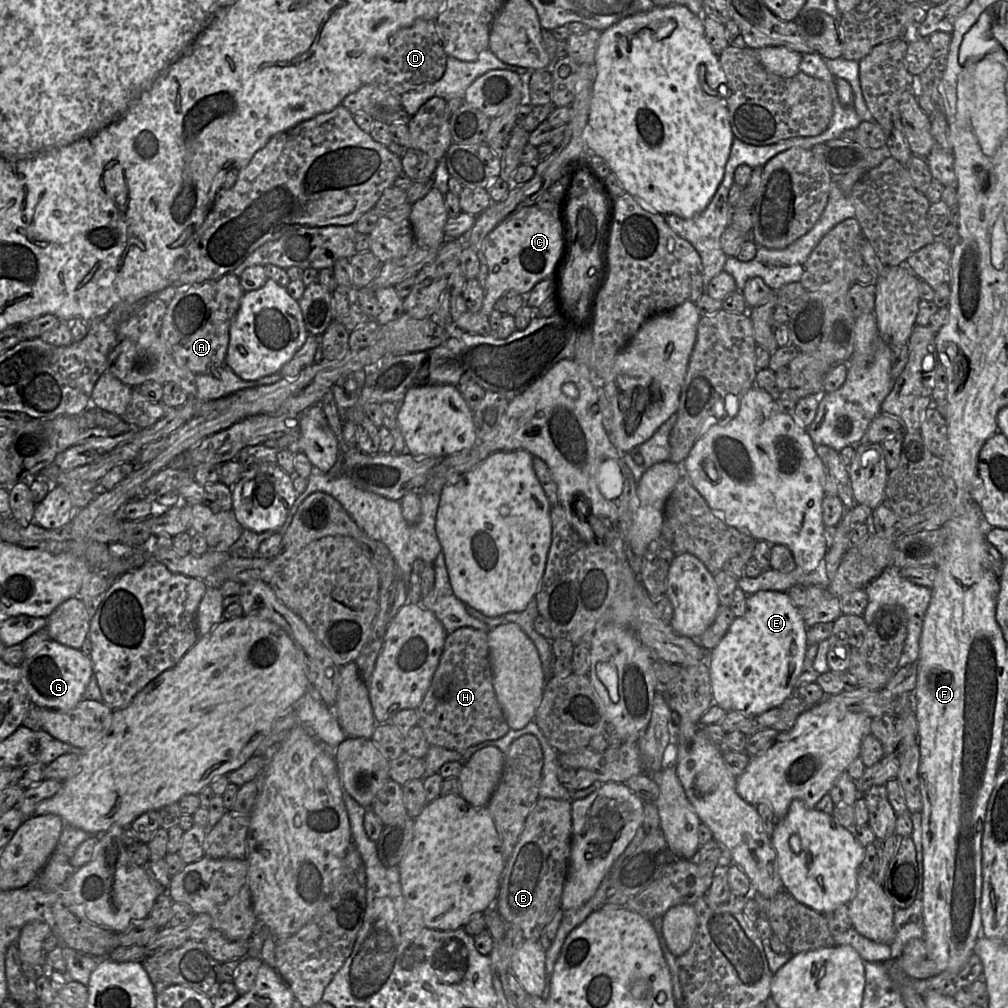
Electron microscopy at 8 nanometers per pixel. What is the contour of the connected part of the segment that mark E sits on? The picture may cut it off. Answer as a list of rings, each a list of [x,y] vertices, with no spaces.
[[[758,591],[754,594],[748,595],[745,602],[745,613],[734,619],[720,643],[707,653],[711,690],[717,705],[727,712],[737,711],[757,717],[772,708],[780,706],[785,700],[790,698],[794,693],[794,685],[797,679],[804,671],[803,665],[807,650],[807,628],[808,627],[803,620],[800,609],[794,605],[786,592]]]

